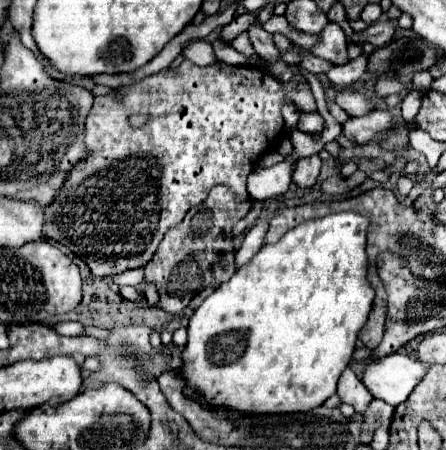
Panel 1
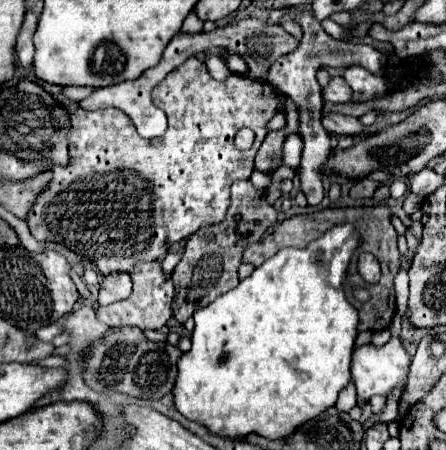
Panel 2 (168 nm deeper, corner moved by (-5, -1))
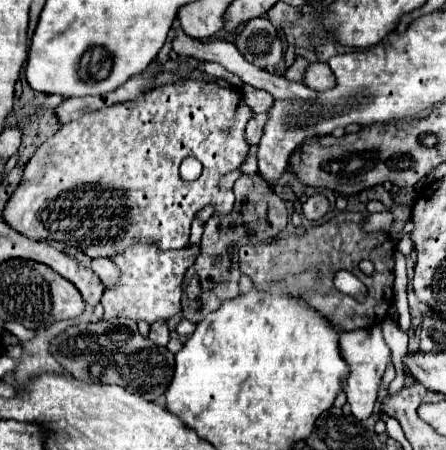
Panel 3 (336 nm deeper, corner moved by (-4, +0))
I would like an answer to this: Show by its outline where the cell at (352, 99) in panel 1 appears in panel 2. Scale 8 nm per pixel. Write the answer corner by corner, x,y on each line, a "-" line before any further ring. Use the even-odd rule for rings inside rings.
341,76
331,78
329,86
323,90
323,100
325,102
345,104
345,102
351,102
351,98
353,98
353,90
349,88
349,84

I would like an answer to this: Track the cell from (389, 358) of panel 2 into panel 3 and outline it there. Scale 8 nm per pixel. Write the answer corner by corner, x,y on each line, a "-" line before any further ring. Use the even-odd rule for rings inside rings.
380,325
368,327
368,329
354,329
354,331
344,331
344,329
336,327
336,331
338,331
338,339
340,339
340,355
348,363
348,369
350,369
342,389
348,397
348,403
352,405
352,415
356,419
368,419
374,409
372,401
376,401
376,397
378,397
380,381
382,381
384,369
390,359
390,349
384,343

